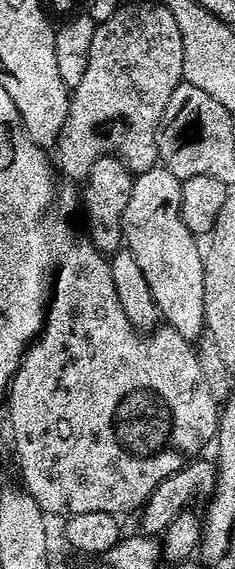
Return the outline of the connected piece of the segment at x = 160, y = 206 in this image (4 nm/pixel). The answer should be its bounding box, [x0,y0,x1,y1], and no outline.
[122,164,206,340]

